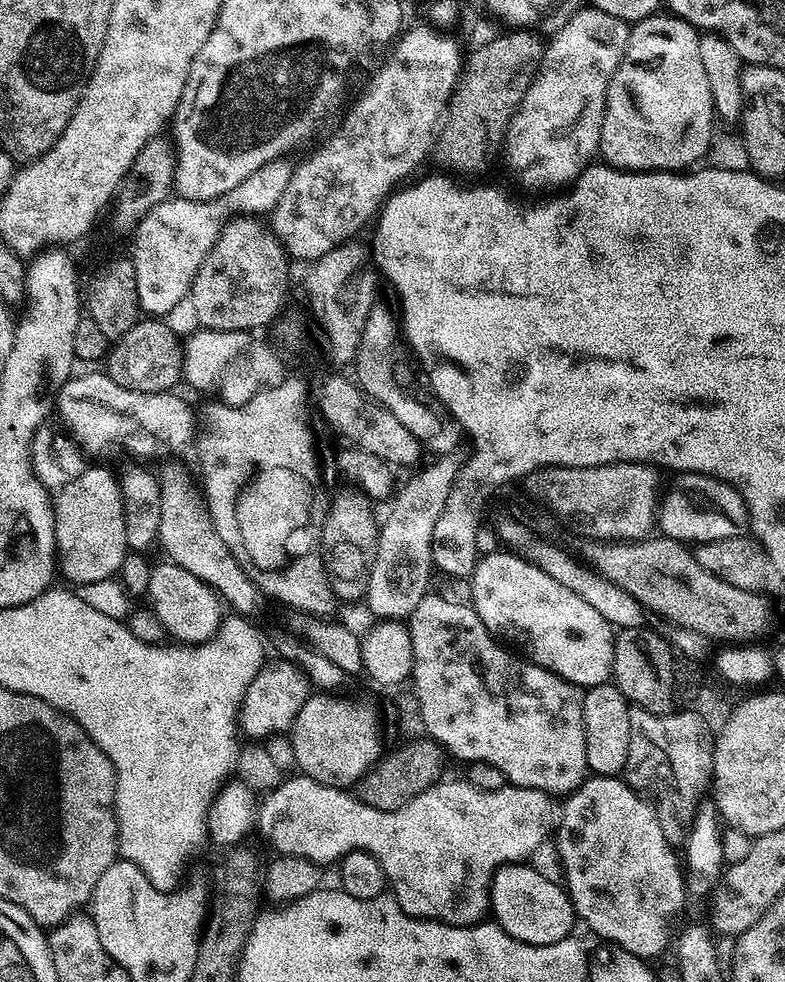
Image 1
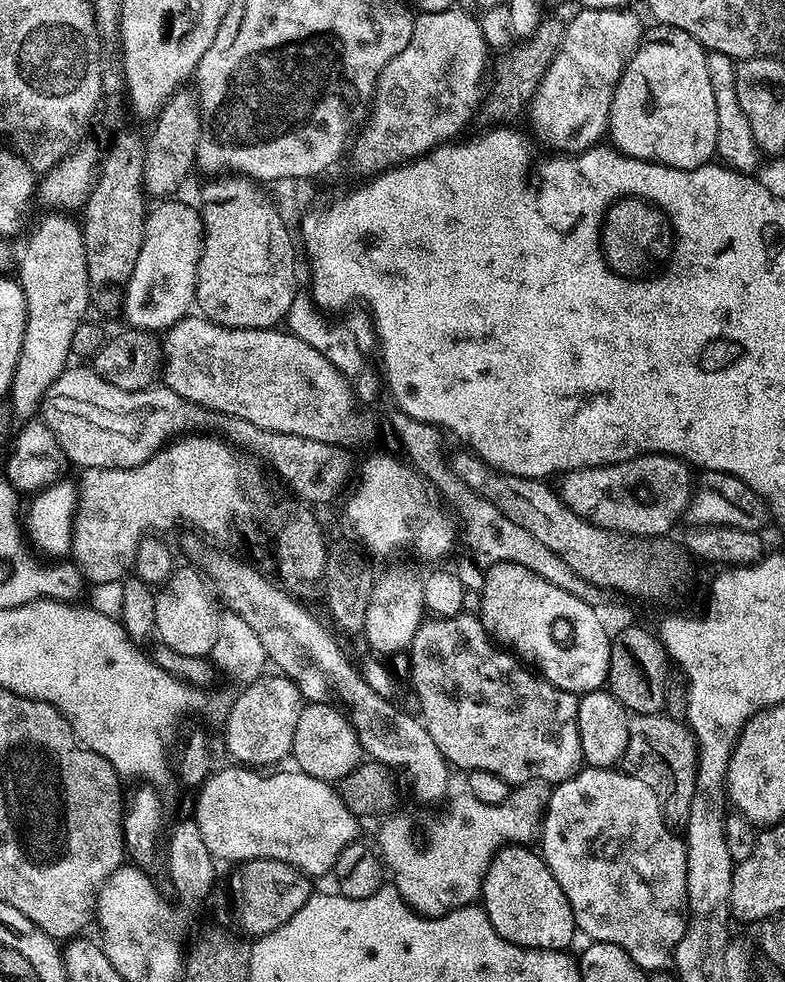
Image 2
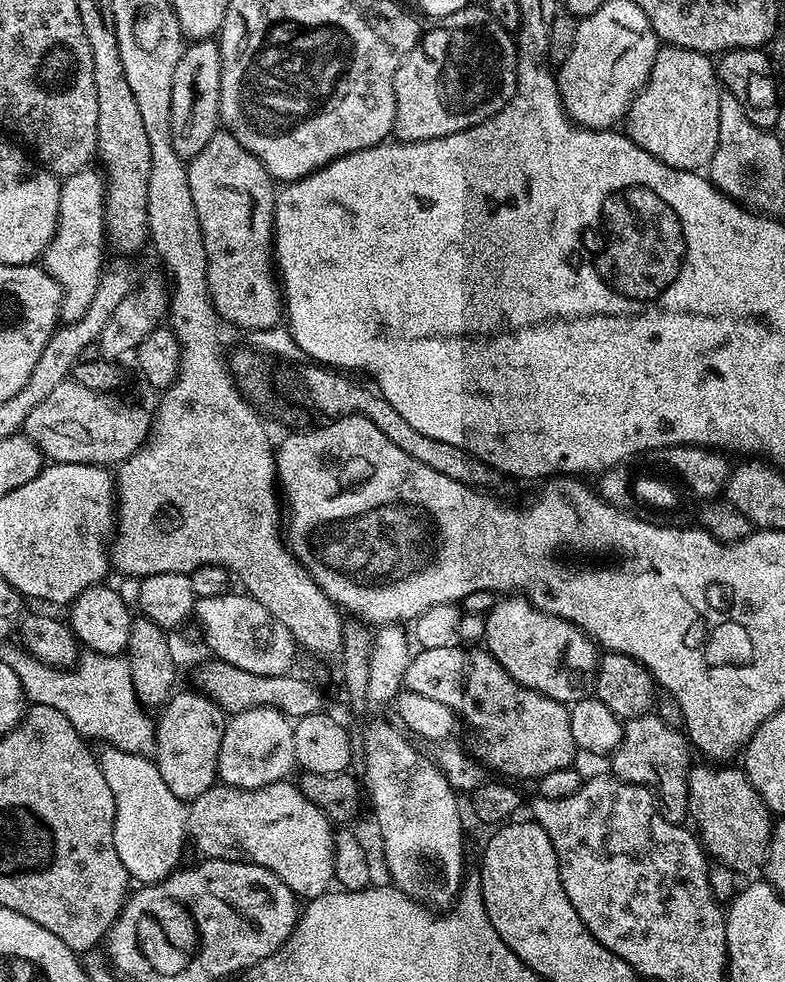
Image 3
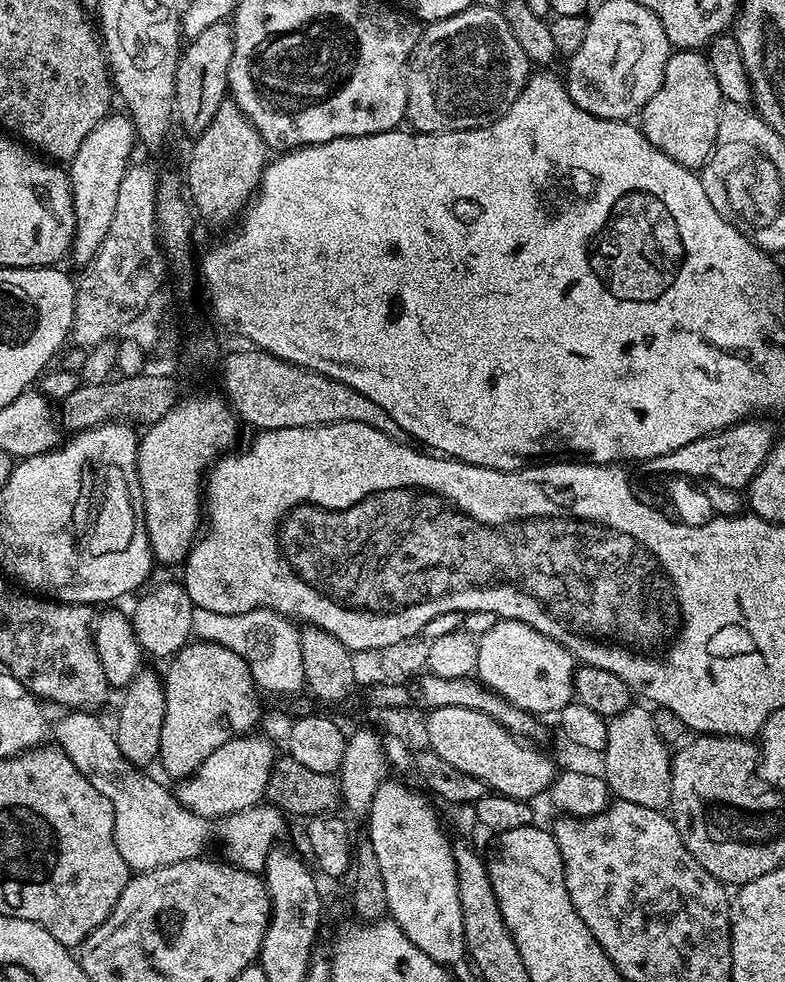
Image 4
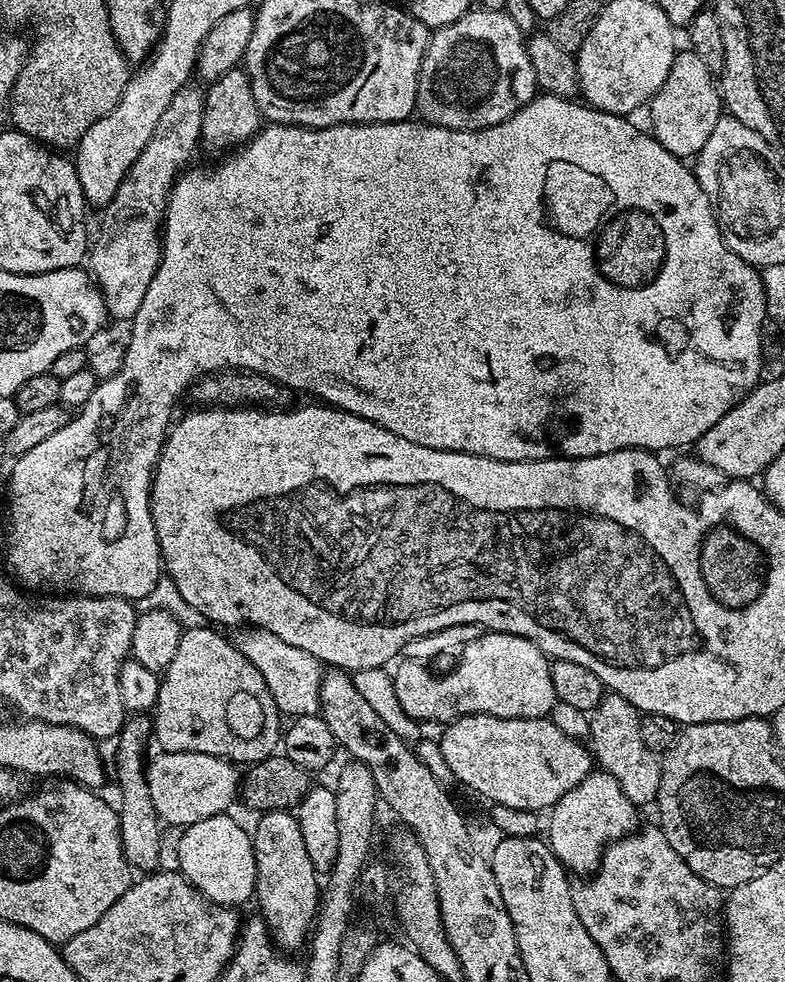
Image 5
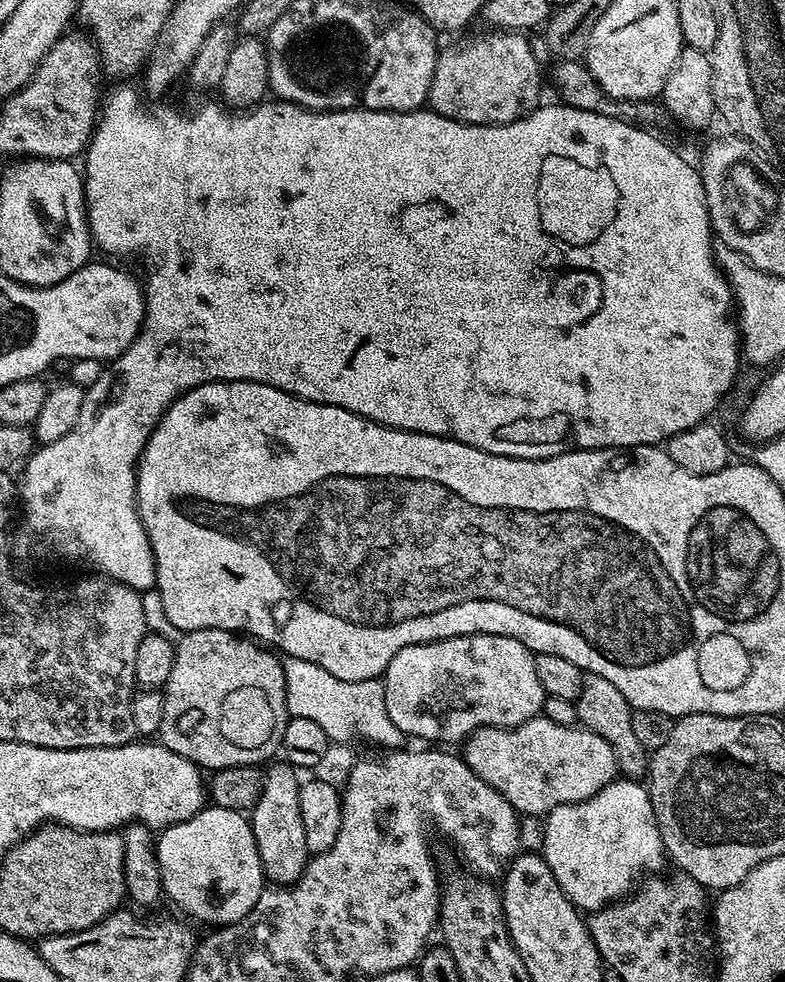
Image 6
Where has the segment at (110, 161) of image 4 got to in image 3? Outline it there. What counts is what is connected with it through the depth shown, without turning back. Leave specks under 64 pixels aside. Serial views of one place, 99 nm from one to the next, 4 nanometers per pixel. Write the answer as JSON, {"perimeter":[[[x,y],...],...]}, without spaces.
{"perimeter":[[[89,166],[78,170],[78,174],[70,174],[60,180],[60,197],[58,198],[58,222],[54,230],[54,238],[46,246],[42,257],[45,272],[60,284],[60,320],[67,322],[77,320],[86,312],[90,302],[94,302],[94,294],[100,285],[100,273],[106,267],[106,234],[104,231],[104,177],[95,167]]]}

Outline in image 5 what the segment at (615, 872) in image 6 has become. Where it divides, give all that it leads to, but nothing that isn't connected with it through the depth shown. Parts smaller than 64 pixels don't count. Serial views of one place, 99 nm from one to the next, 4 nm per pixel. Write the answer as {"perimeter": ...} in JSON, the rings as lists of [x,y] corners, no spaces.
{"perimeter":[[[593,770],[574,790],[566,790],[562,798],[550,810],[546,820],[546,842],[552,847],[552,852],[569,873],[595,873],[600,865],[600,855],[613,840],[620,840],[631,832],[637,831],[637,805],[626,798],[622,786],[618,786],[614,774],[603,770]]]}

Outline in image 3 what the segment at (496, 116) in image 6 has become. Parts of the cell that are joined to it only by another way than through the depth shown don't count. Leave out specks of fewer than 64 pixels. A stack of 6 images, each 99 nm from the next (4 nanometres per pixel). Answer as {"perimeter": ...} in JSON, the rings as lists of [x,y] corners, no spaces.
{"perimeter":[[[469,6],[433,24],[436,25],[421,35],[419,44],[406,54],[394,74],[394,136],[397,141],[406,144],[442,138],[446,134],[458,134],[470,126],[478,126],[507,106],[516,89],[516,42],[513,33],[502,27],[487,8]]]}

